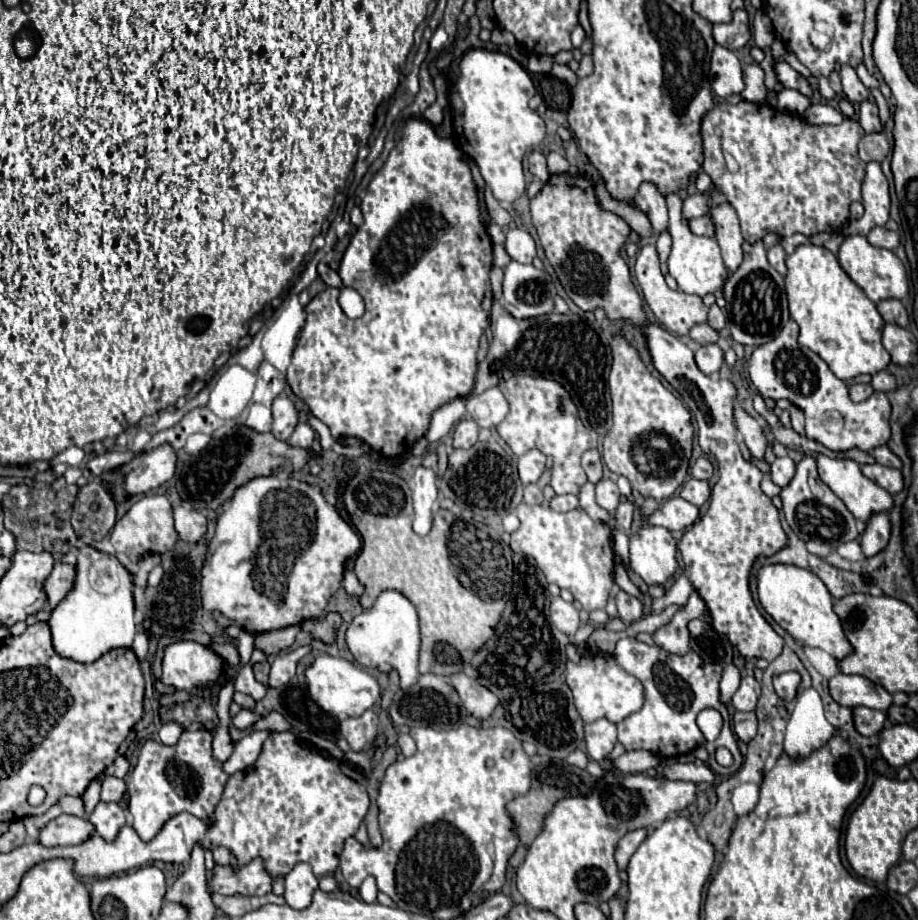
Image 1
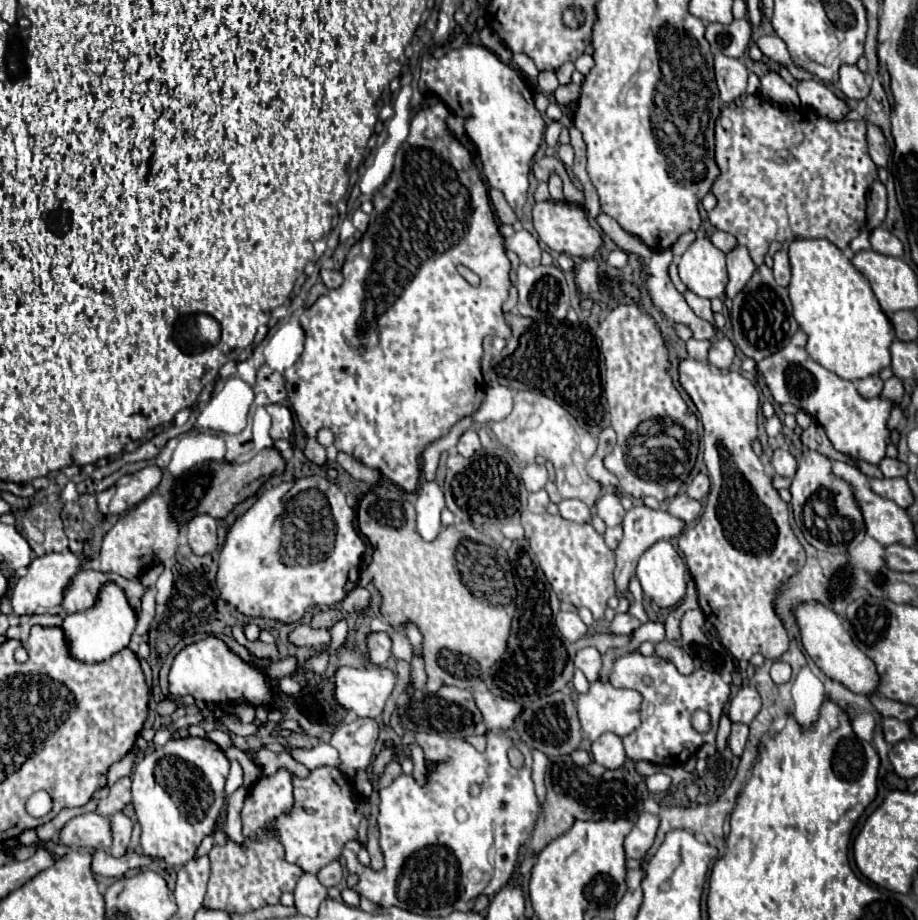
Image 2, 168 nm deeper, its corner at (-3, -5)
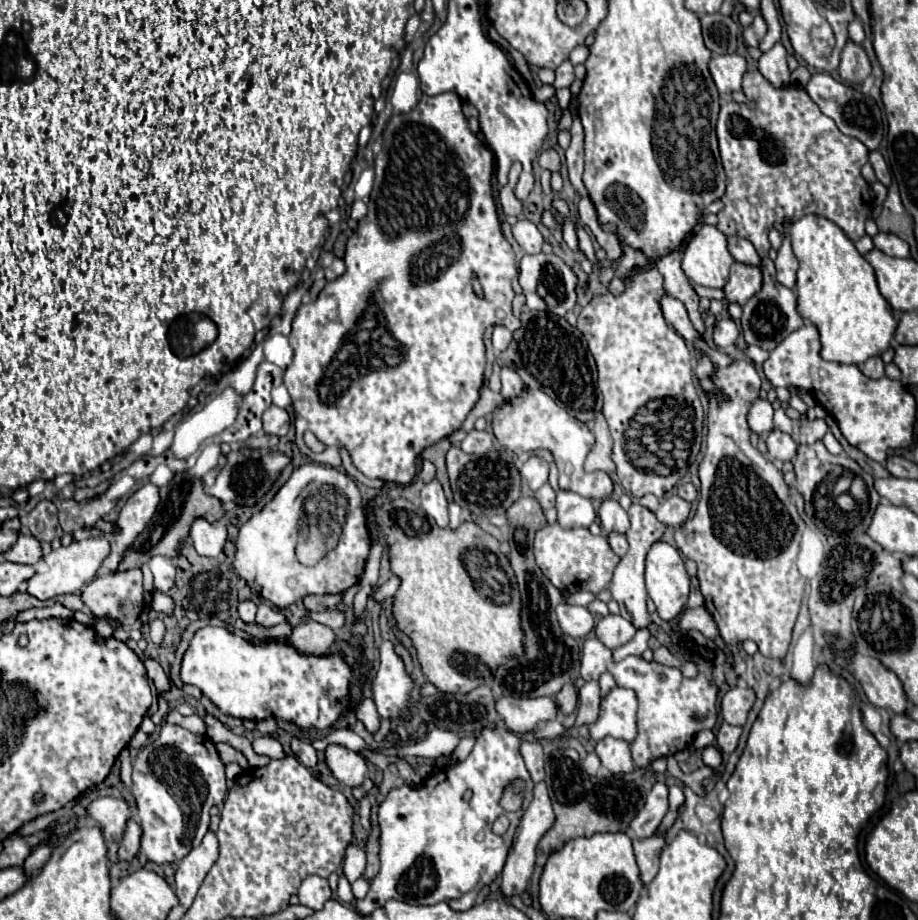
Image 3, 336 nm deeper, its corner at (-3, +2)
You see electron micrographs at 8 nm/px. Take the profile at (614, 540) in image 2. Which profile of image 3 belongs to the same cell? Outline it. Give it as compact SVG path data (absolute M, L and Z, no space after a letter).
M608 533L606 539L608 539L608 543L610 543L610 547L612 547L612 551L614 551L616 555L622 557L622 555L626 553L628 543L626 543L626 537L624 537L622 533Z

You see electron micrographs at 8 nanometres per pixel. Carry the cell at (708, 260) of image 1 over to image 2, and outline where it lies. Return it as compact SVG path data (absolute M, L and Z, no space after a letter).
M698 238L682 254L678 272L682 282L702 298L722 298L728 284L726 256L708 240Z

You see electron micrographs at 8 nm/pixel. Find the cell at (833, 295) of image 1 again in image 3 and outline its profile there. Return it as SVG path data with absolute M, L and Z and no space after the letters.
M804 215L802 219L794 221L790 227L790 241L796 259L800 263L798 281L796 281L798 313L816 325L822 343L820 357L842 365L862 365L866 359L882 355L892 345L896 319L892 315L890 305L878 291L872 265L856 251L854 243L844 235L844 231L836 223L828 221L826 217Z

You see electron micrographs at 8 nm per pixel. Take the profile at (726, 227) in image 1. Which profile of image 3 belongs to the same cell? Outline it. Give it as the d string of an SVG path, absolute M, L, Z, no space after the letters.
M734 261L730 267L730 279L724 285L726 299L738 305L744 305L744 301L748 301L752 293L760 289L760 281L762 281L762 273L758 267Z

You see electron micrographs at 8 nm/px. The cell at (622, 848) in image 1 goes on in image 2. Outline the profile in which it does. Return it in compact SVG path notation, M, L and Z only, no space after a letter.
M644 812L634 824L632 832L624 840L624 850L628 858L644 858L654 844L656 830L660 826L660 818L656 814Z

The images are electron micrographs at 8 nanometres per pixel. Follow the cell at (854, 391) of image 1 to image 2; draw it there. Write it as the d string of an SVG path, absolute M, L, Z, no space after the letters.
M878 374L868 376L868 378L862 378L862 380L856 380L854 384L856 384L858 392L860 392L864 398L874 398L874 396L878 396L878 394L882 392L882 380L880 380Z

